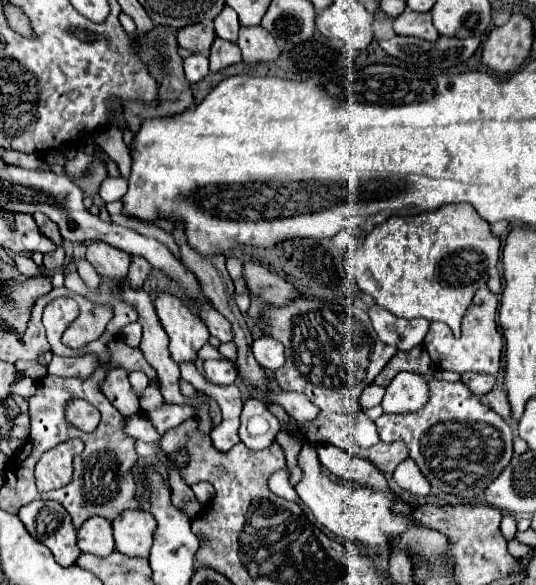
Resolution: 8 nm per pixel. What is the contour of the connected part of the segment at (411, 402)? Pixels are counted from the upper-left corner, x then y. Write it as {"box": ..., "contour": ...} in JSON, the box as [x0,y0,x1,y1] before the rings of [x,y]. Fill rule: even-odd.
{"box":[381,373,429,413],"contour":[[[399,373],[389,383],[381,407],[385,413],[409,413],[421,409],[427,403],[427,397],[429,397],[427,375]]]}

